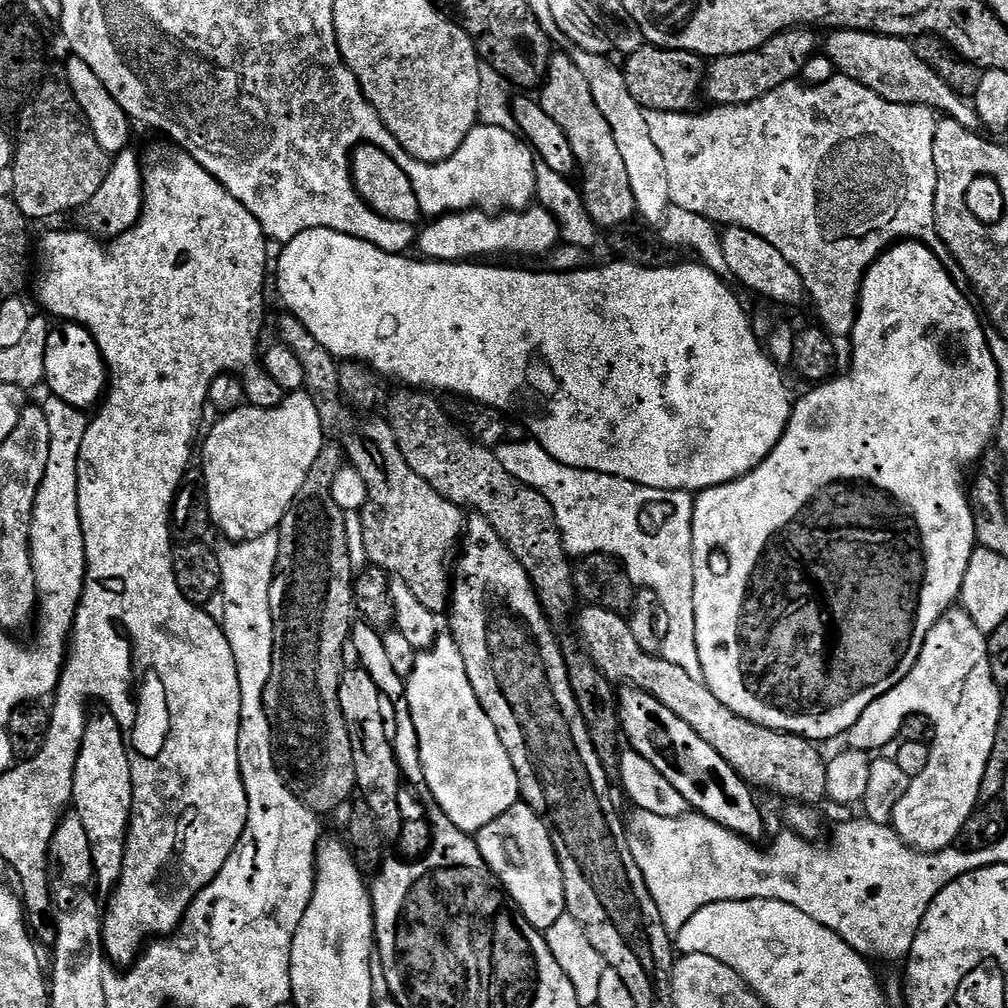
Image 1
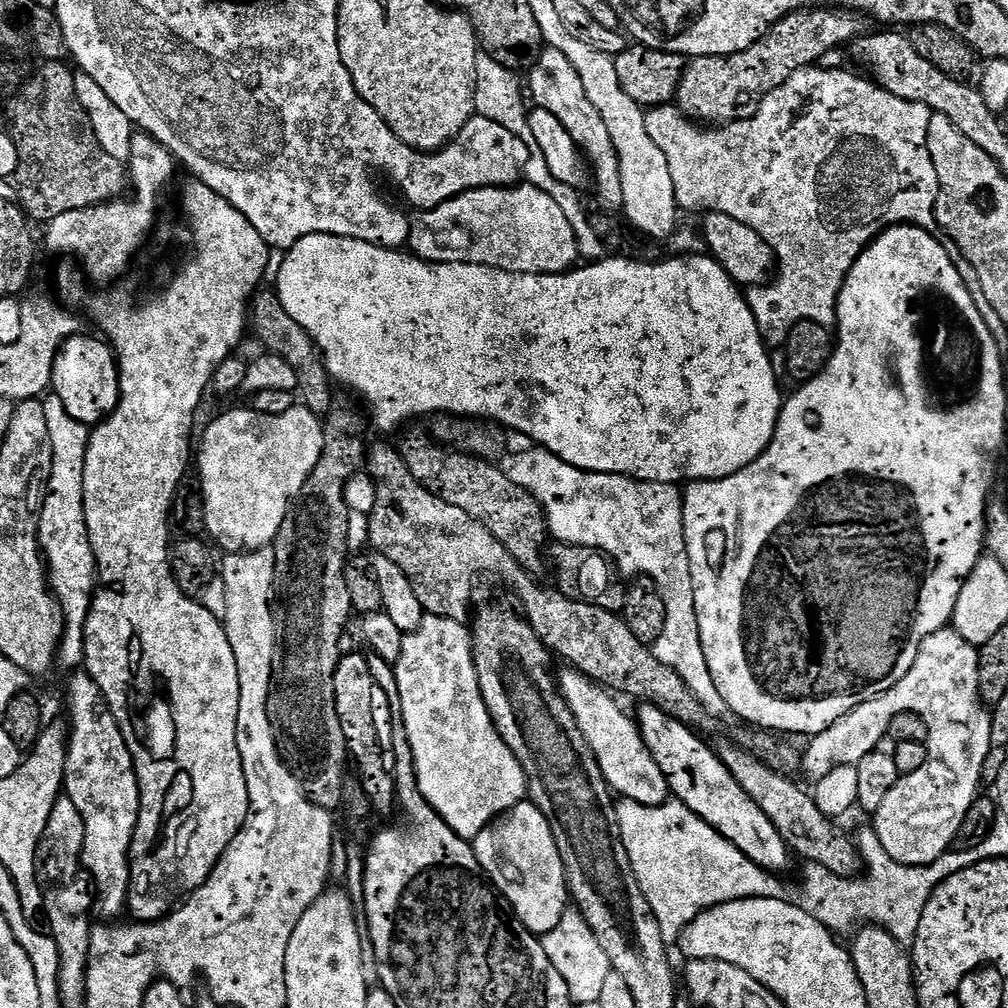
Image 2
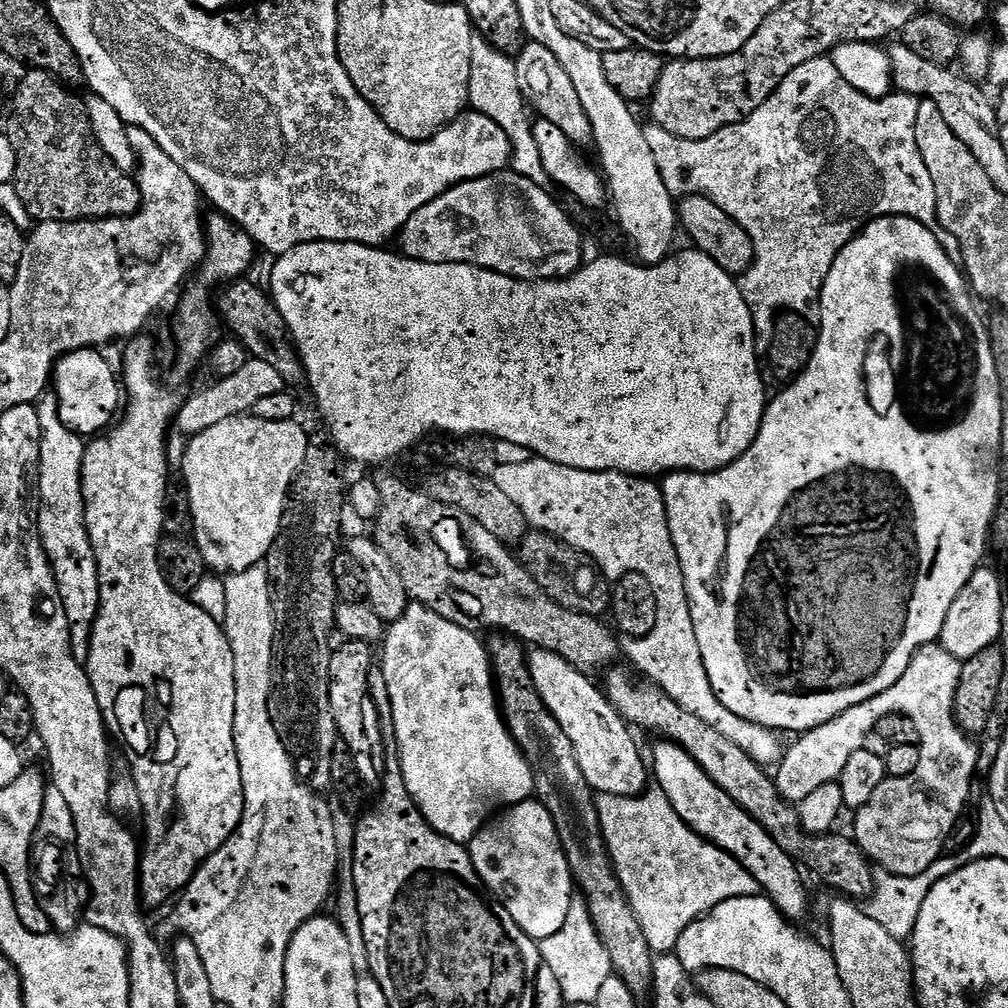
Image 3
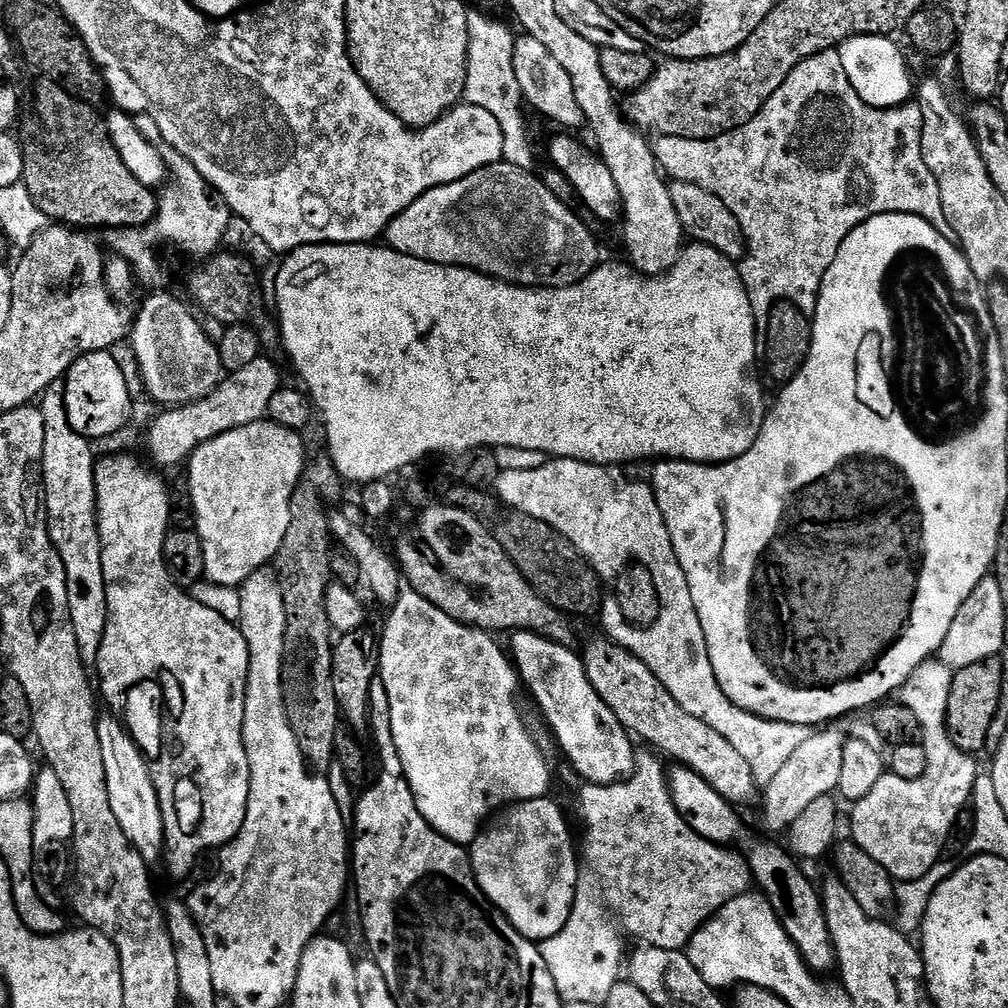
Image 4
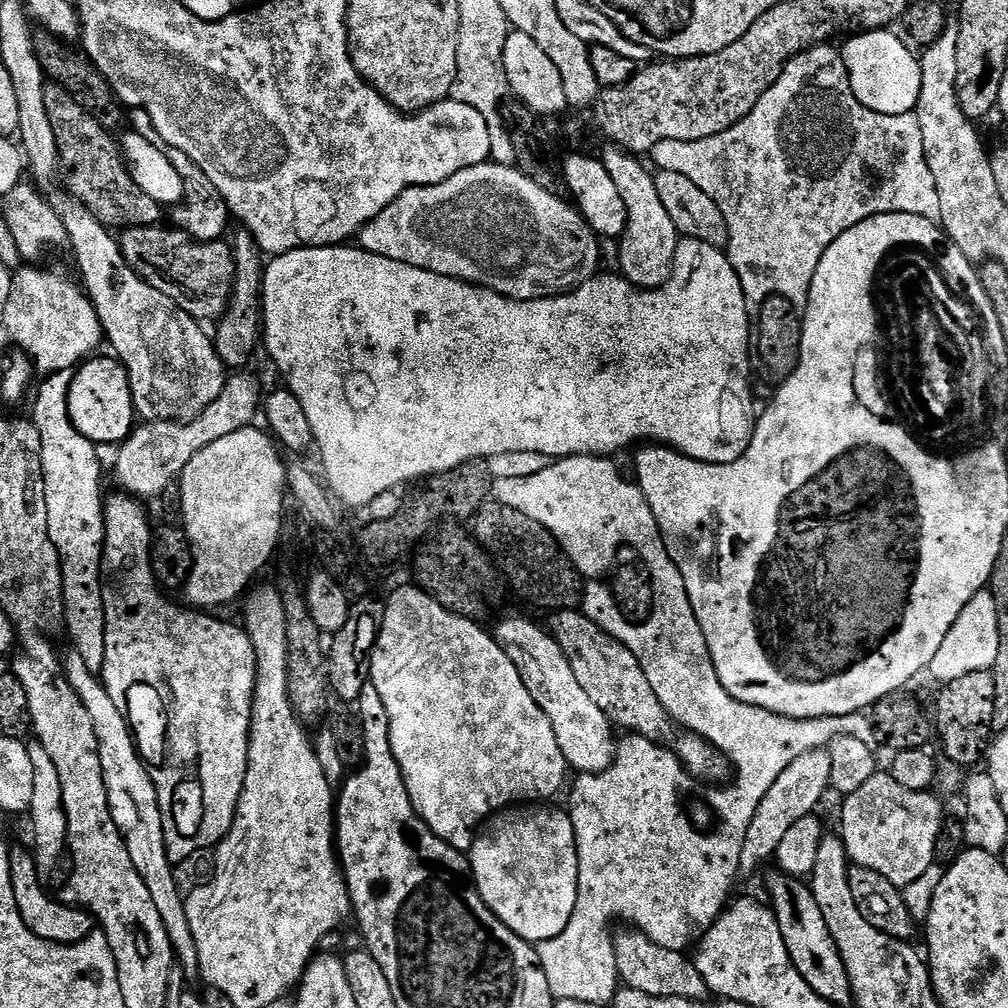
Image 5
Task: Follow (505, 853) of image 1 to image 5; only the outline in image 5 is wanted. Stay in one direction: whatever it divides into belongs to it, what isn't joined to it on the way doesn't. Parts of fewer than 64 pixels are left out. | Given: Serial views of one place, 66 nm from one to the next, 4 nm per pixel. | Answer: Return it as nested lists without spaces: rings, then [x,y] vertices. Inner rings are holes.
[[[513,806],[504,809],[503,812],[497,812],[479,829],[470,849],[472,879],[476,882],[478,894],[486,902],[486,906],[506,927],[514,930],[514,934],[518,934],[533,946],[537,946],[544,940],[558,938],[558,934],[562,934],[562,930],[566,930],[566,926],[574,914],[574,906],[578,902],[578,854],[576,853],[576,835],[574,834],[572,818],[565,809],[563,812],[560,808],[548,807],[552,806]]]

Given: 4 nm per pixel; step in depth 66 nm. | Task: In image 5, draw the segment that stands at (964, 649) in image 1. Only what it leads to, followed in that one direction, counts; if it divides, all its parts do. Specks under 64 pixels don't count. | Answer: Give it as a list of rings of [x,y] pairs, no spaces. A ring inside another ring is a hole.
[[[817,750],[802,754],[802,758],[794,758],[782,774],[778,774],[778,782],[770,786],[770,790],[758,802],[758,810],[754,814],[754,822],[750,822],[750,830],[746,830],[746,838],[742,846],[740,859],[740,872],[752,872],[759,864],[764,864],[773,859],[782,846],[782,837],[802,818],[813,815],[820,804],[820,799],[830,788],[830,758],[827,751]],[[877,774],[870,778],[870,782],[843,797],[838,835],[848,851],[849,861],[857,868],[874,870],[882,874],[882,878],[890,878],[890,882],[894,882],[894,886],[901,890],[910,882],[922,878],[922,874],[926,874],[926,870],[933,864],[935,842],[946,819],[939,798],[932,795],[931,791],[906,790],[898,782],[894,782],[891,774]]]

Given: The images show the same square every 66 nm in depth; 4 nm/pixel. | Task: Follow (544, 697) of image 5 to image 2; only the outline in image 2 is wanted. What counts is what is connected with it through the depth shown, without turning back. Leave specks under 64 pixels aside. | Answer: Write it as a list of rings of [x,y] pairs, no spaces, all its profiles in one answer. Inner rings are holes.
[[[573,668],[559,673],[558,687],[564,696],[568,709],[574,714],[588,748],[596,756],[600,772],[609,789],[625,800],[638,802],[651,808],[663,807],[670,798],[670,790],[661,768],[654,762],[644,739],[641,738],[639,725],[618,706],[616,699],[607,689],[588,679]]]

